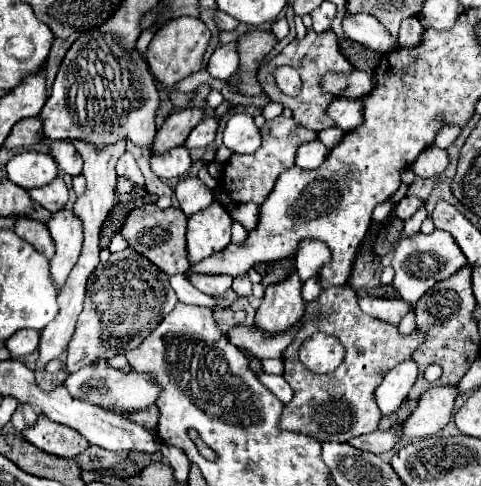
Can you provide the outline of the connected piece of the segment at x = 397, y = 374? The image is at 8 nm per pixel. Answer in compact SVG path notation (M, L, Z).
M412 358L396 364L396 368L392 368L384 376L384 382L376 390L376 402L382 410L382 416L392 414L406 400L408 390L416 382L416 376L418 376L418 368Z

